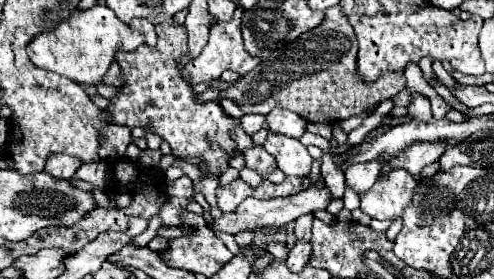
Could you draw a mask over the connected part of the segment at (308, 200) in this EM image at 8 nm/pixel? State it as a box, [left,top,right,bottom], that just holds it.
[214,186,332,235]

